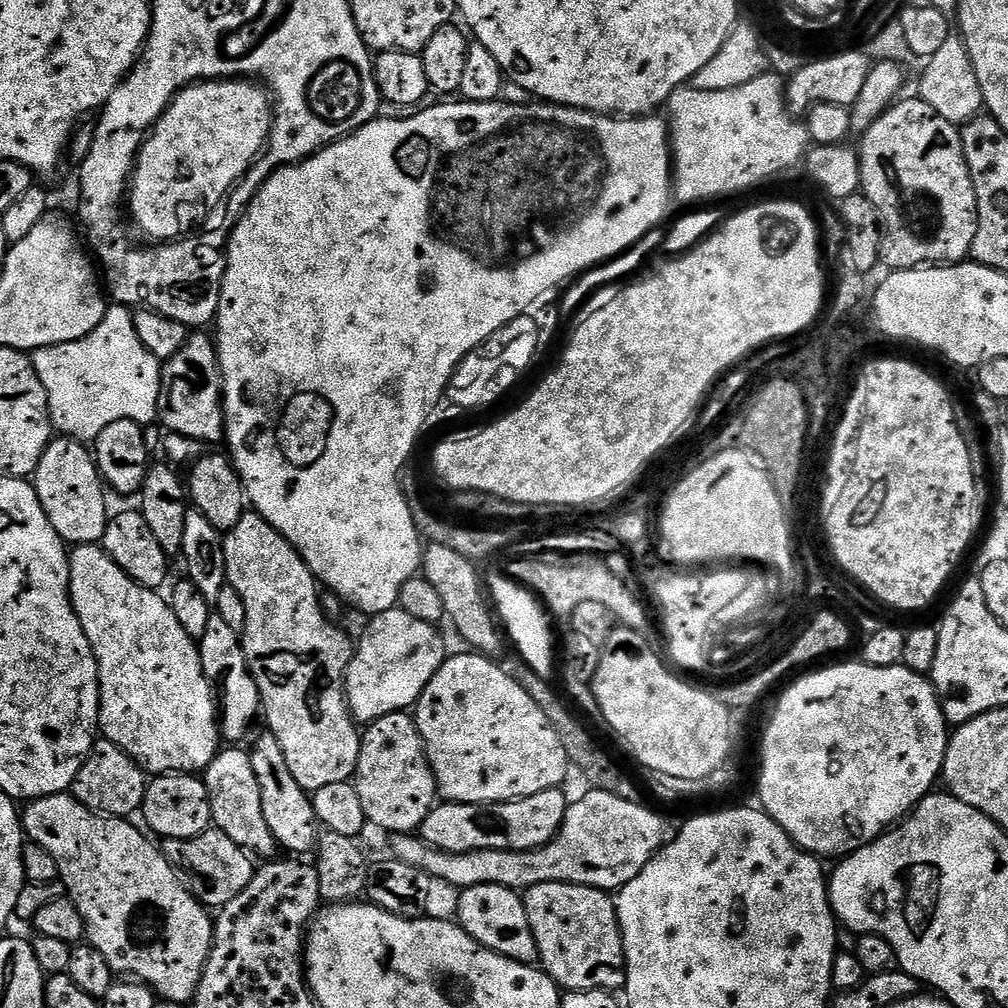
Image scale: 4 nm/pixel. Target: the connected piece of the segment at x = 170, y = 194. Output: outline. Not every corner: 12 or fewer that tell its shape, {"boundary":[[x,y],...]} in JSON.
{"boundary":[[248,78],[183,88],[148,133],[126,208],[152,242],[195,233],[263,153]]}

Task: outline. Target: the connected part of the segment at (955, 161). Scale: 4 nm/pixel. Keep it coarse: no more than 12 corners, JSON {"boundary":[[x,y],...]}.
{"boundary":[[901,99],[860,186],[892,270],[951,266],[978,214],[960,128]]}

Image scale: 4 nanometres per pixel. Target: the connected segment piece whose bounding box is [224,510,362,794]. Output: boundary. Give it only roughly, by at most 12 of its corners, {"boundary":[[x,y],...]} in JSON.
{"boundary":[[255,510],[224,536],[262,720],[309,794],[356,775],[351,640]]}

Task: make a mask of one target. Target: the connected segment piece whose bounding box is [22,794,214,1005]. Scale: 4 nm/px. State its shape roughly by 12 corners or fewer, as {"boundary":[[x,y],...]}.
{"boundary":[[23,809],[113,973],[187,1005],[213,917],[127,819]]}

